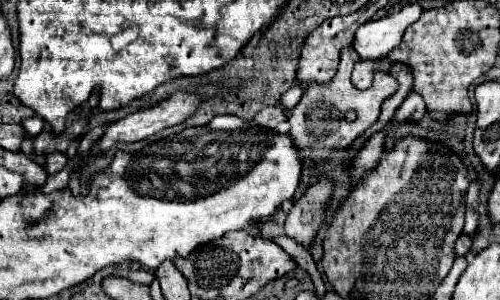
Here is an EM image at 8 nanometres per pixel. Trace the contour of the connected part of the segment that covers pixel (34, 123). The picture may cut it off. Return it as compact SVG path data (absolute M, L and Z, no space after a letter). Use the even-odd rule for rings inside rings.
M35 115L35 117L29 117L29 119L25 119L21 125L25 127L25 131L27 131L31 137L39 135L39 133L45 129L45 121L43 121L43 119L39 119L37 115Z

